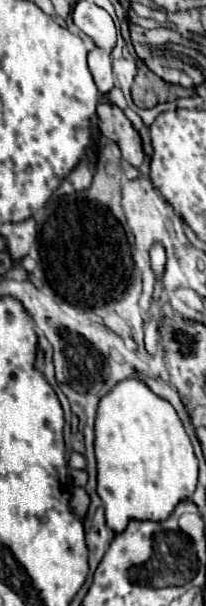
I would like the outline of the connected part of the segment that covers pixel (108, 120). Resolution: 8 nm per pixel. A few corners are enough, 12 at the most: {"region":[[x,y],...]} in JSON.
{"region":[[101,101],[101,133],[119,145],[125,160],[145,159],[139,133],[113,103]]}

